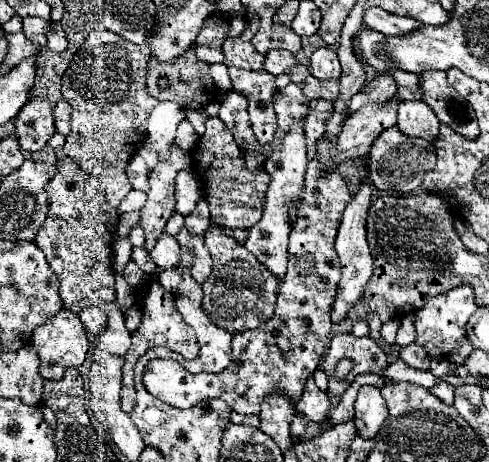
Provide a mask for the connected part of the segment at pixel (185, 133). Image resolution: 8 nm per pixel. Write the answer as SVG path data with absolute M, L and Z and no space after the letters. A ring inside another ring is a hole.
M184 119L180 125L178 125L178 135L176 135L176 143L184 149L184 151L190 151L196 143L198 143L198 135L196 131L192 129L192 125Z

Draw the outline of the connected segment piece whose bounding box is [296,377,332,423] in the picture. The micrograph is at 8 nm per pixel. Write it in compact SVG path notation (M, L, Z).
M308 377L306 385L304 385L304 393L300 395L298 403L296 403L296 409L310 421L316 421L316 423L324 423L326 421L326 415L330 411L330 401L328 401L328 395L324 391L320 391L314 383L312 377Z

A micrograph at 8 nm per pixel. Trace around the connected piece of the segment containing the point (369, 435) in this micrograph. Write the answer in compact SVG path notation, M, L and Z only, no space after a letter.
M372 385L360 387L354 403L354 411L356 411L354 413L356 429L362 439L374 439L382 421L388 417L386 401L380 395L380 389Z

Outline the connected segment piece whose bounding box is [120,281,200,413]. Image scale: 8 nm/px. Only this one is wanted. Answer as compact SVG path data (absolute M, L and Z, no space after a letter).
M148 281L148 285L144 287L144 293L142 293L142 303L140 303L140 311L142 311L142 323L140 327L132 333L132 347L126 355L126 363L122 367L122 391L120 391L120 403L122 403L122 411L124 413L130 413L134 403L136 403L136 389L134 389L134 383L132 383L132 377L134 377L134 363L140 359L140 355L144 355L148 349L156 347L156 345L162 345L162 347L168 347L176 353L180 353L184 359L196 359L196 355L200 353L200 347L198 347L198 341L196 341L196 333L192 331L192 327L188 327L182 319L182 315L176 311L176 305L174 305L174 295L164 291L164 287L160 287L160 283L156 281Z

